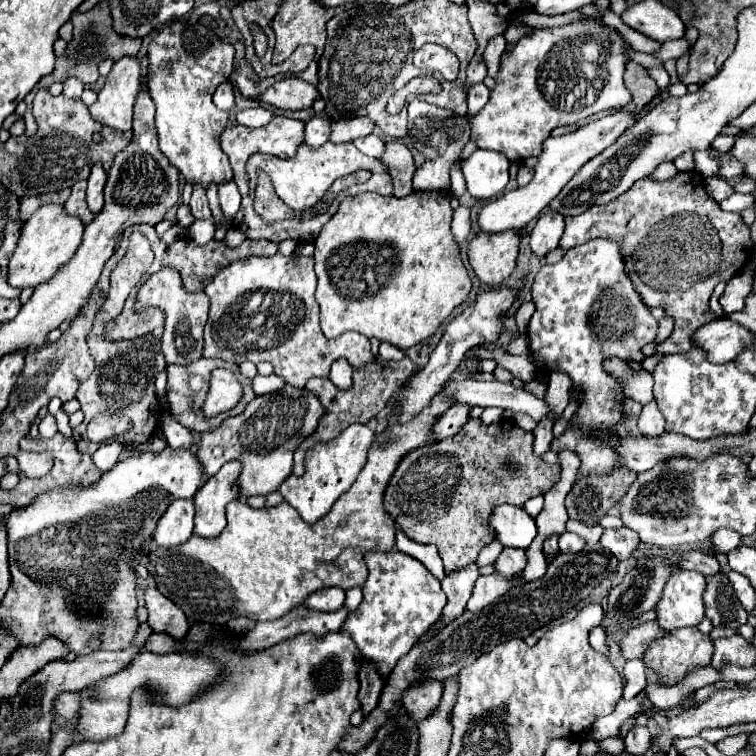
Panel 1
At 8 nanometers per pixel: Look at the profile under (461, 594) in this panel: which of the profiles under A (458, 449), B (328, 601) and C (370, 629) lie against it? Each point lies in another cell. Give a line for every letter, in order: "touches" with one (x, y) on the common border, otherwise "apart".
A: touches (460, 569)
B: apart
C: touches (444, 604)

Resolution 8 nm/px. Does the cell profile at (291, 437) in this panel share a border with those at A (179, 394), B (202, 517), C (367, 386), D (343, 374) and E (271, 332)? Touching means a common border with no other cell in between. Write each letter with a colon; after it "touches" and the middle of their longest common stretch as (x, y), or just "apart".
A: touches (230, 415)
B: touches (236, 478)
C: touches (314, 428)
D: apart
E: touches (294, 386)

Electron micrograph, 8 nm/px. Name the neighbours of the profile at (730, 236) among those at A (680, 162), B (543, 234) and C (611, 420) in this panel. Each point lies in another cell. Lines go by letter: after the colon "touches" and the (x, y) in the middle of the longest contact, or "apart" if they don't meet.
A: touches (685, 171)
B: touches (562, 232)
C: touches (624, 263)

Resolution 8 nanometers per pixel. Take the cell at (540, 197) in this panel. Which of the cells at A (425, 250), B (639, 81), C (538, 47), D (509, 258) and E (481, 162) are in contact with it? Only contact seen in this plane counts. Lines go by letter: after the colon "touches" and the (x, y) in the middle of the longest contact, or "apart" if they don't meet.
A: apart
B: touches (629, 112)
C: touches (542, 144)
D: touches (501, 232)
E: touches (495, 197)

